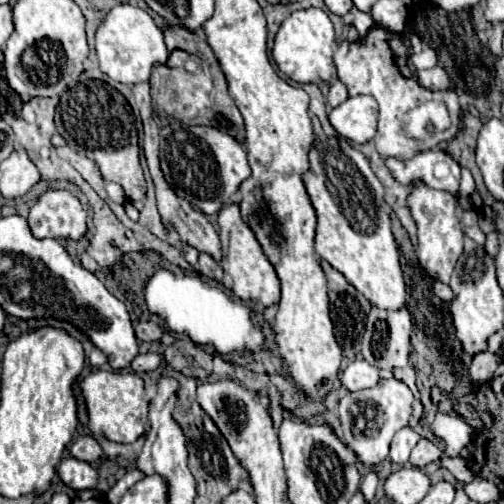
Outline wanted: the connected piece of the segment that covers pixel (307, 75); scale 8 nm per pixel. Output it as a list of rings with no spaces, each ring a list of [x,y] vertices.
[[[309,7],[293,11],[279,27],[273,43],[272,57],[277,67],[297,83],[321,83],[333,79],[333,45],[335,33],[333,23],[323,9]]]

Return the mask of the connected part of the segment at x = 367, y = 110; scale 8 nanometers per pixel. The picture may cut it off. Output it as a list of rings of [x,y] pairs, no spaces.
[[[371,95],[347,97],[329,113],[335,131],[353,143],[367,143],[377,133],[377,103]]]

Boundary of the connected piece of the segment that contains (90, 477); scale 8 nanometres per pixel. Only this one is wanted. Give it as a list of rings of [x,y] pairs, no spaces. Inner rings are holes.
[[[67,457],[59,463],[57,467],[57,473],[61,477],[61,481],[75,489],[75,491],[81,491],[81,489],[95,489],[97,485],[97,471],[93,465],[85,463],[85,461],[79,461],[75,457]]]

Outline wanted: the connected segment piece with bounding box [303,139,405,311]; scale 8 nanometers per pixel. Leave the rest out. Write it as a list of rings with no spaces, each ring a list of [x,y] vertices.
[[[343,139],[343,213],[333,201],[331,193],[325,187],[325,167],[321,163],[321,149],[313,147],[309,151],[309,171],[303,173],[303,183],[309,195],[309,201],[317,213],[317,235],[315,251],[325,259],[333,269],[345,275],[345,279],[363,293],[379,309],[399,309],[405,305],[405,285],[399,265],[397,243],[391,233],[389,213],[383,209],[385,193],[383,185],[371,171],[367,157],[353,149],[347,139]]]

